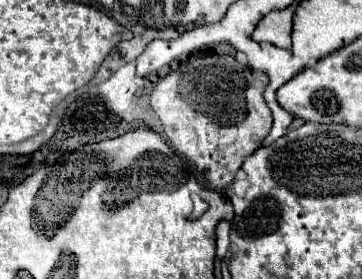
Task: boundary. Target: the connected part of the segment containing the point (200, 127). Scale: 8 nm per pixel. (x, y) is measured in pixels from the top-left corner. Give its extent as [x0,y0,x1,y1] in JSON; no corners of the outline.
[150,55,272,193]

